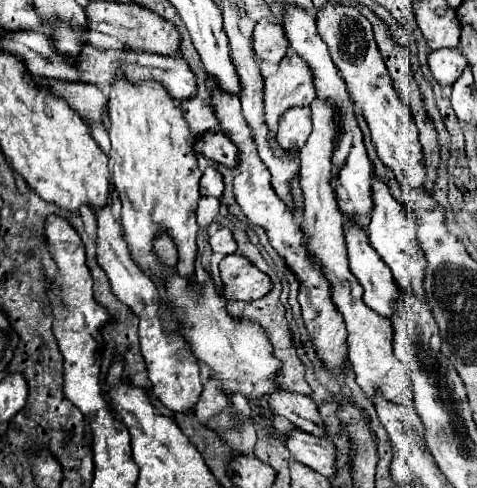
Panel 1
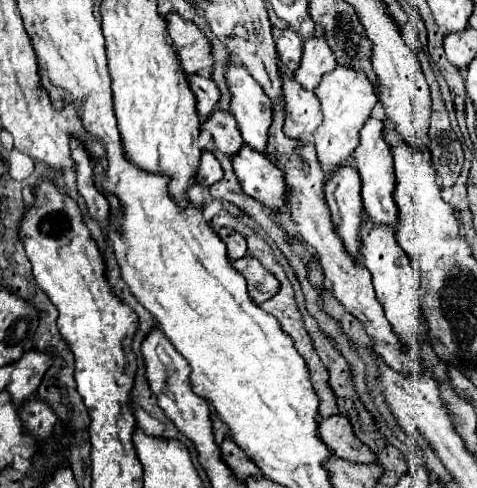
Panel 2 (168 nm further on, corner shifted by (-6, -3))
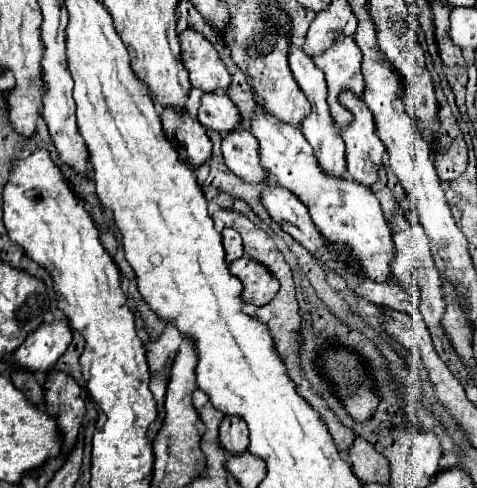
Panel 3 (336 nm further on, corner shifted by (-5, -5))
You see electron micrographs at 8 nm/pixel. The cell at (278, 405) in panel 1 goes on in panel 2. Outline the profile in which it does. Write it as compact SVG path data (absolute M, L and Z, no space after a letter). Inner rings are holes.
M344 415L320 419L320 437L338 459L350 463L378 463L378 457L352 431L352 423Z

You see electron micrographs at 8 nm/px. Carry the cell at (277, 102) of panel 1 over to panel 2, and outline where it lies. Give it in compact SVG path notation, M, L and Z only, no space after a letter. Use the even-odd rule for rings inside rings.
M316 29L314 35L304 39L304 55L294 81L304 85L308 91L314 91L320 83L320 77L336 67L336 57L324 39L324 31Z

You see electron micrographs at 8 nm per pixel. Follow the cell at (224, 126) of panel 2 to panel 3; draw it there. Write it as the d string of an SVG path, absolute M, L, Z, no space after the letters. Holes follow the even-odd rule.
M235 129L225 133L221 149L223 149L225 165L243 181L255 185L263 185L269 181L267 171L263 171L259 165L259 153L257 153L259 143L249 131Z

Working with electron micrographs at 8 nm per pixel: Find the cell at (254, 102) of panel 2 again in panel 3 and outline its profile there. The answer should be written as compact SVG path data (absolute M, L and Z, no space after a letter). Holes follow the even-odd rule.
M257 107L257 111L253 113L251 133L259 141L259 157L263 169L277 185L291 189L309 207L309 215L315 227L323 233L323 237L327 237L339 247L347 247L355 263L363 267L363 273L369 279L387 279L387 275L391 275L391 259L395 255L391 243L391 229L375 193L355 183L353 179L341 181L325 175L301 129L281 123L263 107Z

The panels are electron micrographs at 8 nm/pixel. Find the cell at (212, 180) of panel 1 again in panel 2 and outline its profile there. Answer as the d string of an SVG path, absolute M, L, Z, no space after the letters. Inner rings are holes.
M202 151L202 157L200 157L200 167L196 171L196 181L200 185L214 185L216 181L220 181L222 177L222 167L220 167L220 161L210 153L210 151Z

